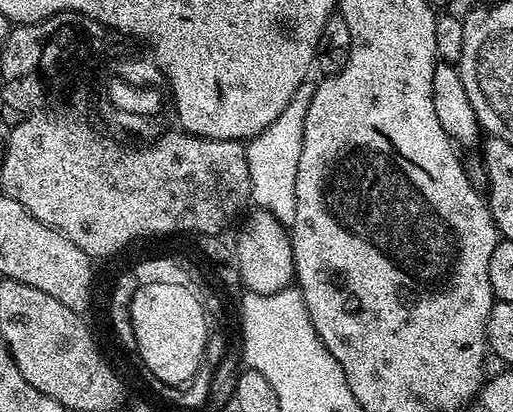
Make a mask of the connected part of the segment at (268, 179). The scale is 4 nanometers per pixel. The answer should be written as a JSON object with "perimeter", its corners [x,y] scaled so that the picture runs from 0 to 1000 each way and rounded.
{"perimeter":[[[596,197],[575,216],[567,245],[559,245],[559,265],[520,303],[503,328],[476,350],[485,427],[489,430],[491,490],[503,505],[528,515],[550,536],[569,536],[575,527],[575,430],[583,400],[583,371],[591,342],[591,303],[598,294],[598,265],[606,265],[606,235],[614,226],[618,201]]]}

